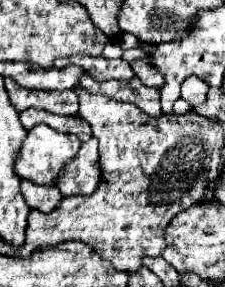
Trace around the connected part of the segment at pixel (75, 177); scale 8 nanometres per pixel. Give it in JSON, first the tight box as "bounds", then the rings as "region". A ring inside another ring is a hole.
{"bounds":[55,138,101,196],"region":[[[91,138],[83,142],[79,154],[63,166],[61,174],[55,180],[55,186],[59,188],[61,196],[73,196],[73,194],[89,196],[99,186],[99,178],[101,168],[97,156],[97,138]]]}

